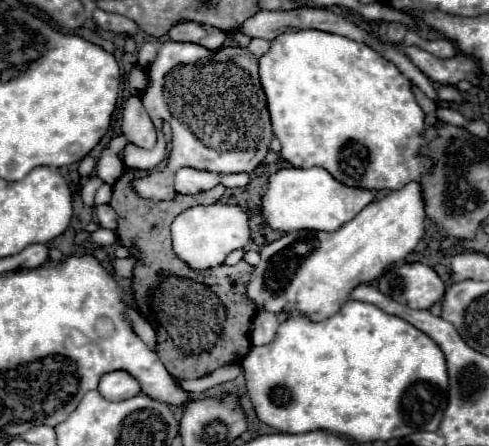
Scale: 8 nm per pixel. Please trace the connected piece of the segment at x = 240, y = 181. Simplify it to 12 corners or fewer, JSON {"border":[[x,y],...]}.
{"border":[[248,173],[222,175],[226,187],[246,187],[250,181]]}

